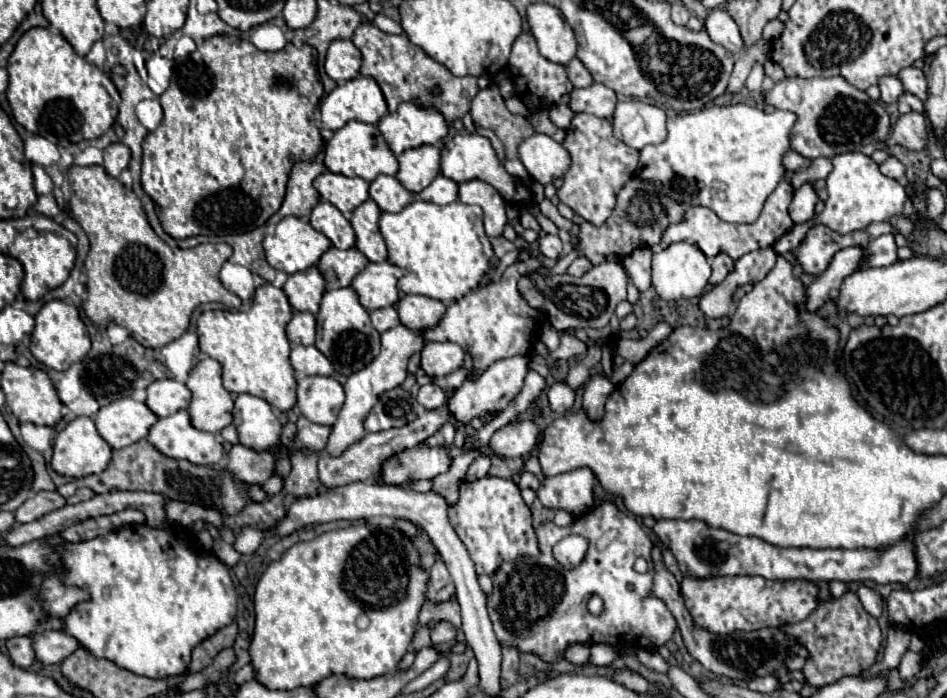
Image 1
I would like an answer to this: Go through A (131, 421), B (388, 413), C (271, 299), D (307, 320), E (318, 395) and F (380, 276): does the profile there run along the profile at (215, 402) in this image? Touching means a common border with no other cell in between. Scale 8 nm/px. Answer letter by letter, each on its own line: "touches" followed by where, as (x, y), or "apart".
A: apart
B: apart
C: touches (221, 373)
D: apart
E: apart
F: apart

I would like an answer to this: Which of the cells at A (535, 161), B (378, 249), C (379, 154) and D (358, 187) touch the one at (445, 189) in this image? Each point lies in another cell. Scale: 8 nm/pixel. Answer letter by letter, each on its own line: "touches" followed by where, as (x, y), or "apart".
A: apart
B: apart
C: apart
D: apart

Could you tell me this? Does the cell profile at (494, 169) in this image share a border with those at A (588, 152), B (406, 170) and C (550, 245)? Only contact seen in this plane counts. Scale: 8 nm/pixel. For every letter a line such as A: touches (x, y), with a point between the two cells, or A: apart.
A: apart
B: touches (440, 159)
C: apart

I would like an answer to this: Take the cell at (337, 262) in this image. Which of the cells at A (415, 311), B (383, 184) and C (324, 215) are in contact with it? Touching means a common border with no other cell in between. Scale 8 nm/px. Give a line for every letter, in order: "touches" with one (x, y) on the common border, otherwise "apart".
A: apart
B: apart
C: touches (342, 249)

